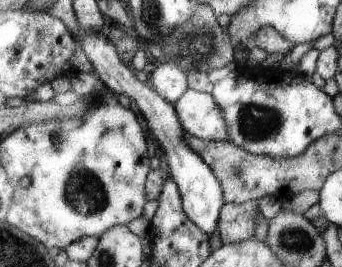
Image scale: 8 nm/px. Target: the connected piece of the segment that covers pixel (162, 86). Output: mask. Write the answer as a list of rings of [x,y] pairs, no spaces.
[[[171,62],[160,63],[148,81],[162,98],[171,104],[188,88],[186,72]]]

